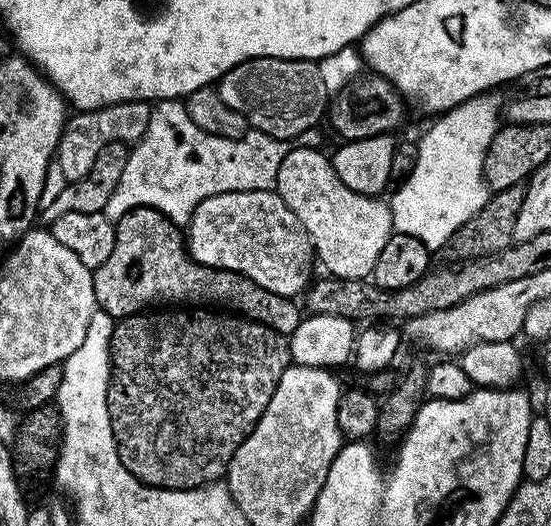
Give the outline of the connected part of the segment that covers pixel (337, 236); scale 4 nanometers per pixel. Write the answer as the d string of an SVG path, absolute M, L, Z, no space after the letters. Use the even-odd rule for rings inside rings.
M292 147L291 152L285 154L281 162L281 170L277 170L274 191L278 192L285 206L289 206L293 214L297 214L301 226L305 226L309 234L318 263L324 264L331 271L328 273L332 277L340 280L367 280L381 254L381 249L384 248L385 242L389 242L393 234L391 205L378 195L366 196L349 189L334 172L330 159L327 156L323 157L323 154L317 148Z

